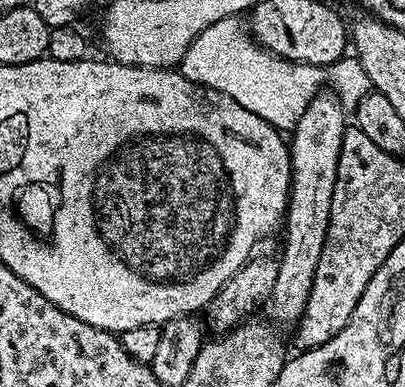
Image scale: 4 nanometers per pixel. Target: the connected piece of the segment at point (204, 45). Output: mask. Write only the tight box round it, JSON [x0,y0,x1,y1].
[179,18,326,133]

